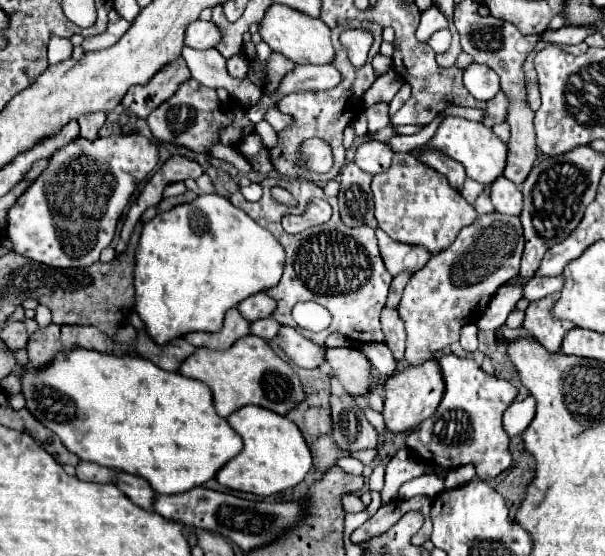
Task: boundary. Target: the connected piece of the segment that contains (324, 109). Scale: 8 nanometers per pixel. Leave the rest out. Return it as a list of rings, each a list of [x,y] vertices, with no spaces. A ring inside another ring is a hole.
[[[351,19],[351,21],[345,21],[341,25],[337,25],[333,29],[333,43],[337,45],[339,43],[339,35],[341,31],[345,31],[347,27],[365,27],[367,31],[373,33],[375,41],[373,41],[373,47],[369,51],[369,59],[363,67],[353,67],[349,57],[347,57],[347,51],[339,51],[339,59],[335,59],[335,67],[341,71],[343,75],[343,83],[331,91],[319,91],[319,93],[291,93],[291,95],[285,95],[281,101],[279,101],[279,111],[287,113],[293,117],[293,125],[283,129],[279,133],[279,143],[277,147],[271,149],[271,157],[273,157],[273,163],[275,163],[275,169],[281,173],[281,175],[289,175],[289,177],[304,177],[316,183],[323,183],[333,180],[341,171],[342,167],[345,165],[345,147],[343,147],[343,129],[349,125],[349,121],[355,119],[357,111],[361,109],[363,93],[371,87],[371,83],[375,81],[375,73],[373,73],[373,67],[371,67],[371,59],[373,55],[379,53],[379,45],[381,45],[381,31],[383,27],[377,25],[377,23],[367,23],[363,25],[361,21],[357,19]],[[313,135],[317,135],[319,139],[327,141],[331,151],[333,151],[333,157],[335,157],[334,164],[332,168],[325,174],[317,174],[312,172],[304,172],[299,169],[297,165],[300,163],[298,155],[295,155],[295,151],[307,141],[311,139]]]

